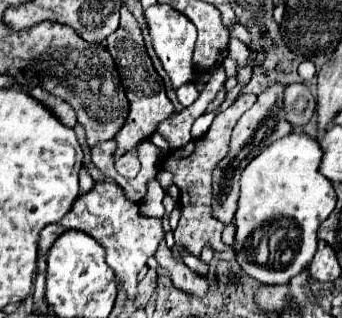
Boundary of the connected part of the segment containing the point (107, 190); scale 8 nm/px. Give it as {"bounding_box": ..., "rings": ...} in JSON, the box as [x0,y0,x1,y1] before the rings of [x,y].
{"bounding_box":[38,183,164,299],"rings":[[[96,183],[86,195],[76,199],[74,207],[68,211],[68,215],[64,215],[64,219],[42,229],[40,243],[38,243],[40,253],[46,253],[52,247],[52,243],[64,231],[70,231],[70,229],[88,233],[106,249],[106,263],[114,269],[116,277],[122,281],[122,285],[128,293],[128,299],[136,299],[136,295],[138,295],[138,289],[136,289],[138,279],[136,277],[138,277],[140,269],[146,265],[148,257],[156,253],[160,239],[164,239],[162,221],[140,215],[138,205],[132,203],[130,199],[126,199],[122,187],[118,187],[116,183]]]}

